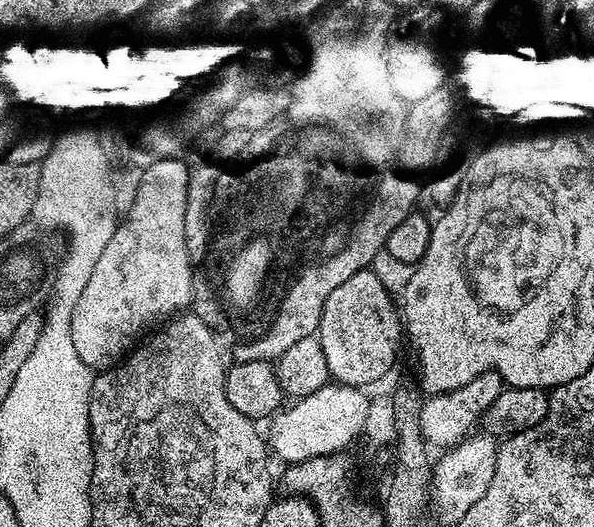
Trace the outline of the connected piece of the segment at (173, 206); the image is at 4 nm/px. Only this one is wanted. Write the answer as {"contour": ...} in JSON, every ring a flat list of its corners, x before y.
{"contour":[[176,159,151,161,128,208,128,224,117,223,114,238,106,245,104,256,98,258,90,282,74,306,70,338,90,369,113,367,137,343,136,335,151,320,163,321,191,305,194,264,186,254,183,230,190,168]]}

